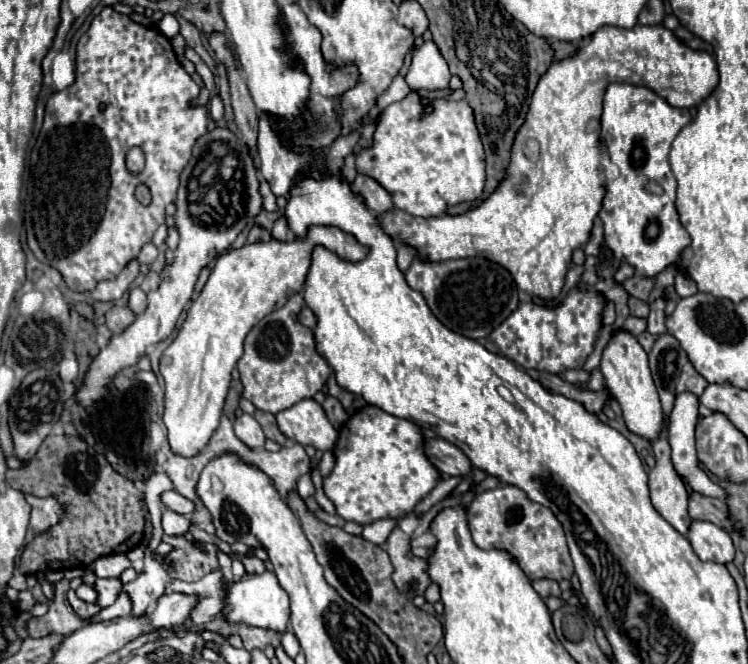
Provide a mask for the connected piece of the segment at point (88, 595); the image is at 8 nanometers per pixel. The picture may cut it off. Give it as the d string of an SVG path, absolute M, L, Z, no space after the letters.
M81 584L77 588L77 596L83 600L83 602L97 602L97 590L91 586L91 584Z

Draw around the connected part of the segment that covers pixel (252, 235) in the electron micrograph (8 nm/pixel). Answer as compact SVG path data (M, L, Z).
M255 224L255 226L249 230L249 242L267 242L267 240L271 240L271 234L269 234L269 230L265 230L263 226Z

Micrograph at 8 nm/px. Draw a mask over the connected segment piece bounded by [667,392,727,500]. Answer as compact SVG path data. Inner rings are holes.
M681 392L675 396L675 402L673 402L673 410L669 414L669 420L667 420L667 440L669 440L669 446L671 446L671 460L673 460L673 468L675 472L681 476L681 480L697 494L701 496L709 496L709 498L721 498L725 500L727 498L727 492L715 484L701 468L699 468L699 460L697 460L697 454L695 454L695 426L699 422L699 398L691 392Z

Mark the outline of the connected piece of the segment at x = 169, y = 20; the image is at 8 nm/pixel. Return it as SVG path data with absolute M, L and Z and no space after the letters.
M165 14L163 20L161 20L161 24L159 24L159 30L165 36L171 36L173 38L175 34L179 34L179 22L177 22L177 18L173 14Z

